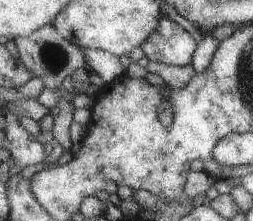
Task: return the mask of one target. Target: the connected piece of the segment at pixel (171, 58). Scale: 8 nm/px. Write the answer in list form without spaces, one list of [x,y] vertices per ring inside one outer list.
[[[161,17],[159,29],[142,45],[146,57],[165,65],[192,65],[198,43],[175,21]]]

